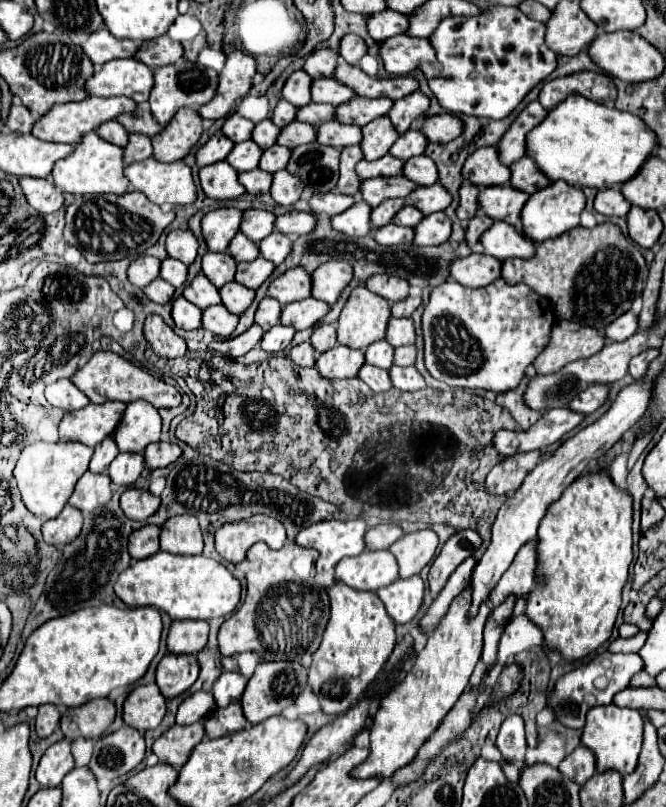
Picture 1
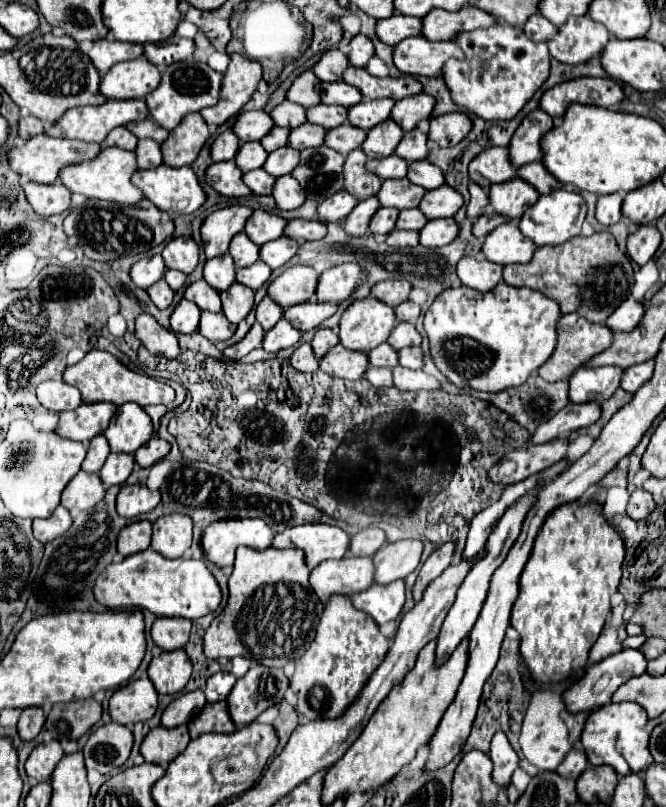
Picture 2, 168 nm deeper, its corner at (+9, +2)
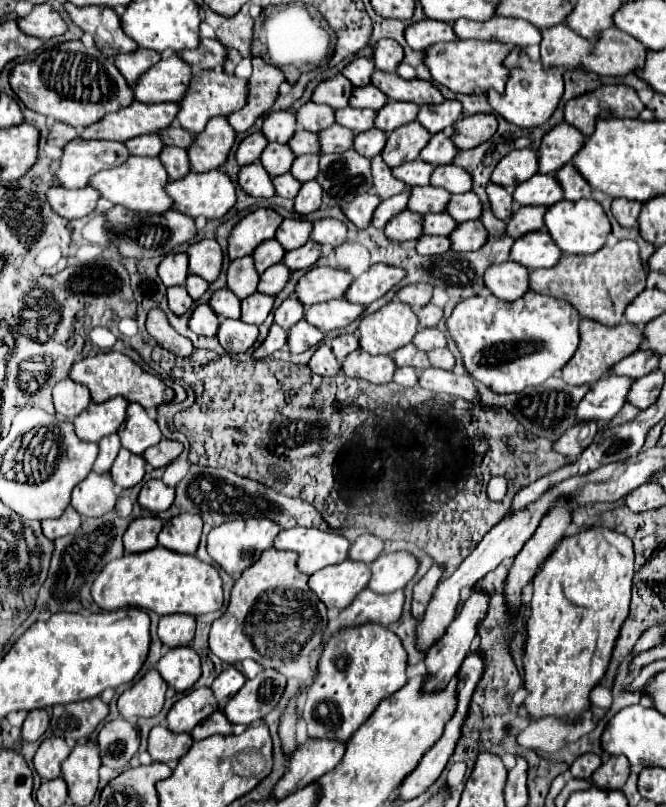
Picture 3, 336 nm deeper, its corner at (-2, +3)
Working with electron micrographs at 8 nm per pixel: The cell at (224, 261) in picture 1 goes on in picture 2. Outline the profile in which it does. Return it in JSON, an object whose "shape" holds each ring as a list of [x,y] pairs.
{"shape":[[[224,253],[222,257],[208,259],[204,265],[204,279],[216,291],[228,289],[236,281],[234,273],[236,273],[236,267],[234,267],[234,261],[228,253]]]}

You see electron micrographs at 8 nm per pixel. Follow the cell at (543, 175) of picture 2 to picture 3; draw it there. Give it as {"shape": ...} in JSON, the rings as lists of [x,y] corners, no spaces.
{"shape":[[[569,162],[565,168],[561,168],[557,174],[559,184],[565,190],[565,198],[567,200],[581,200],[581,198],[589,198],[593,188],[589,188],[589,182],[577,172],[577,168]]]}

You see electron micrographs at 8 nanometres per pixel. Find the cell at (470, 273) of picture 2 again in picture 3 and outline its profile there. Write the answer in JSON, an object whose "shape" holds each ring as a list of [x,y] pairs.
{"shape":[[[517,262],[495,264],[485,272],[485,284],[497,298],[511,302],[529,290],[529,270]]]}

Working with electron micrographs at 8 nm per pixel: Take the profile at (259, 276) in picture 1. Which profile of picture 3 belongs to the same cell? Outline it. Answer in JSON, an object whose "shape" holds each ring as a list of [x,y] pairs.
{"shape":[[[277,264],[273,268],[267,268],[259,280],[259,292],[275,296],[277,292],[281,292],[285,288],[285,284],[289,282],[289,276],[291,276],[291,270],[285,264]]]}

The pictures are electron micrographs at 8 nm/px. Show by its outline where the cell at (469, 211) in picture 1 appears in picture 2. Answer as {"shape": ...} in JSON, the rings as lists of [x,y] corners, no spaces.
{"shape":[[[470,183],[468,191],[470,191],[470,201],[466,205],[466,217],[470,221],[476,221],[476,217],[482,215],[484,209],[488,207],[488,191],[484,193],[484,189],[480,189],[480,185],[476,183]]]}

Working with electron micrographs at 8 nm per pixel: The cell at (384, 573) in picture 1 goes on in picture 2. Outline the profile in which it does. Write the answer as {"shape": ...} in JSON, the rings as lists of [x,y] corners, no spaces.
{"shape":[[[342,557],[338,561],[324,561],[310,573],[310,585],[322,603],[334,593],[354,595],[374,583],[372,557]]]}

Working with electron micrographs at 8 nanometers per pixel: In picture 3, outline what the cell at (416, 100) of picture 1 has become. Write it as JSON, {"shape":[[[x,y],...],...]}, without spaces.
{"shape":[[[445,100],[443,104],[421,106],[417,120],[431,132],[437,134],[449,126],[453,126],[461,118],[461,102]]]}

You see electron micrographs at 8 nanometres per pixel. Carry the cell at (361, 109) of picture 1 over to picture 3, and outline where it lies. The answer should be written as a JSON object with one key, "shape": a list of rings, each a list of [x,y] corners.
{"shape":[[[389,102],[385,104],[385,108],[381,108],[377,112],[377,118],[375,118],[375,128],[383,130],[383,132],[393,132],[397,130],[399,126],[403,124],[409,124],[417,118],[417,112],[419,112],[419,106],[417,104],[409,104],[409,102]]]}

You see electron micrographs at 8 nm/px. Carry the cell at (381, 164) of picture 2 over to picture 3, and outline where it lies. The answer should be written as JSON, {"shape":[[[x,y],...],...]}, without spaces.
{"shape":[[[413,160],[409,164],[393,168],[393,176],[397,180],[405,182],[409,188],[413,188],[413,186],[427,186],[429,178],[433,174],[433,168],[435,168],[433,164],[427,164],[423,160]]]}

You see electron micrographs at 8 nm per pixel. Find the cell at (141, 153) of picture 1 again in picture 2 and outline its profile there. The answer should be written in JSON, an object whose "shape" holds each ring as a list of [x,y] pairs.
{"shape":[[[140,139],[138,149],[136,149],[136,161],[138,161],[140,169],[150,169],[150,167],[162,165],[160,145],[150,139]]]}

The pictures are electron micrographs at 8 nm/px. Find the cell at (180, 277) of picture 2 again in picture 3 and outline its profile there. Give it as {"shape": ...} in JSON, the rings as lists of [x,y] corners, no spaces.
{"shape":[[[191,274],[191,276],[187,278],[187,282],[185,282],[185,288],[187,288],[187,292],[189,292],[189,296],[191,296],[193,300],[199,300],[199,298],[207,292],[209,282],[203,280],[203,278],[199,278],[199,276],[195,276],[195,274]]]}

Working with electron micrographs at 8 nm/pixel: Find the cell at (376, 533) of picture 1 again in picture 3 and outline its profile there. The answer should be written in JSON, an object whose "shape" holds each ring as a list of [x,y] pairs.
{"shape":[[[361,534],[349,550],[349,558],[357,560],[357,562],[365,562],[371,564],[379,554],[383,552],[383,540],[373,536],[373,534]]]}

